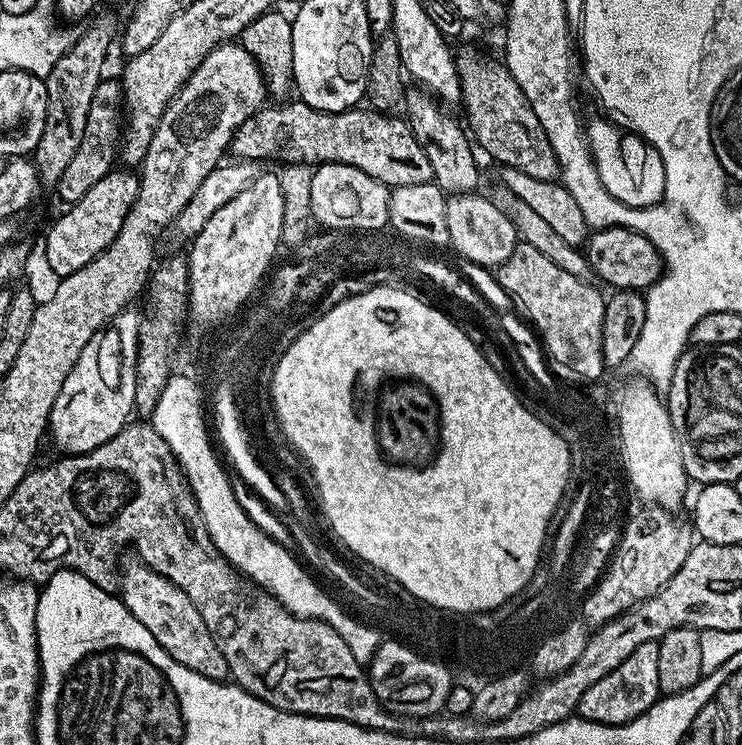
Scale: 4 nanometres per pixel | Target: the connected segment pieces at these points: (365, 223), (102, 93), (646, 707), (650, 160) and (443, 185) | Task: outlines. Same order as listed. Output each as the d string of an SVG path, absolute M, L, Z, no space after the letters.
M321 164L312 174L310 206L313 221L324 230L384 230L389 227L390 189L354 166Z
M101 79L98 90L94 90L94 99L90 102L90 114L86 114L86 134L82 138L78 151L74 153L74 159L70 166L62 170L62 178L54 186L57 192L65 201L65 205L71 206L90 190L90 186L95 186L97 182L102 182L108 172L113 171L118 160L118 141L122 136L122 112L116 107L122 104L122 84L119 79Z
M645 642L634 650L634 654L630 654L630 658L626 658L626 662L622 662L622 666L614 666L606 678L598 678L598 682L582 694L582 702L578 702L576 712L579 719L595 724L629 724L634 718L649 712L661 696L658 686L658 643Z
M601 117L587 121L585 136L603 186L616 201L631 208L648 208L657 204L665 192L665 164L661 155L637 136L632 138L632 148L625 148L621 129L607 117Z
M416 90L420 92L409 91L406 96L406 108L408 104L408 113L406 113L406 119L412 128L412 133L417 136L424 143L424 149L426 150L426 156L430 158L430 166L432 167L432 178L440 189L445 194L469 194L475 193L480 187L480 168L476 165L476 156L472 153L473 145L470 143L470 136L460 129L460 124L452 116L447 116L443 112L445 109L441 107L439 103L427 91Z

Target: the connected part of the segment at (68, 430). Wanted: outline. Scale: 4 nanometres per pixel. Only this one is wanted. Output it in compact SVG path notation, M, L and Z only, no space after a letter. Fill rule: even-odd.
M132 311L118 313L96 332L94 338L86 342L82 354L78 354L74 370L66 374L66 382L62 382L58 398L54 398L48 419L50 440L52 436L53 442L61 448L61 453L79 454L94 450L114 438L114 434L118 434L129 423L135 409L138 328L141 318L139 311Z

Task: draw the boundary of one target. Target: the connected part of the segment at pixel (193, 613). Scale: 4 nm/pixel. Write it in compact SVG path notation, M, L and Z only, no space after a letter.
M132 558L128 565L123 565L118 576L118 595L124 604L154 634L154 638L174 658L174 662L182 662L190 670L202 674L211 680L227 681L230 673L226 658L222 658L222 650L218 650L218 642L210 634L206 622L202 622L202 614L198 614L198 606L190 602L190 598L174 582L170 582L162 574L158 574L149 564L139 558Z

